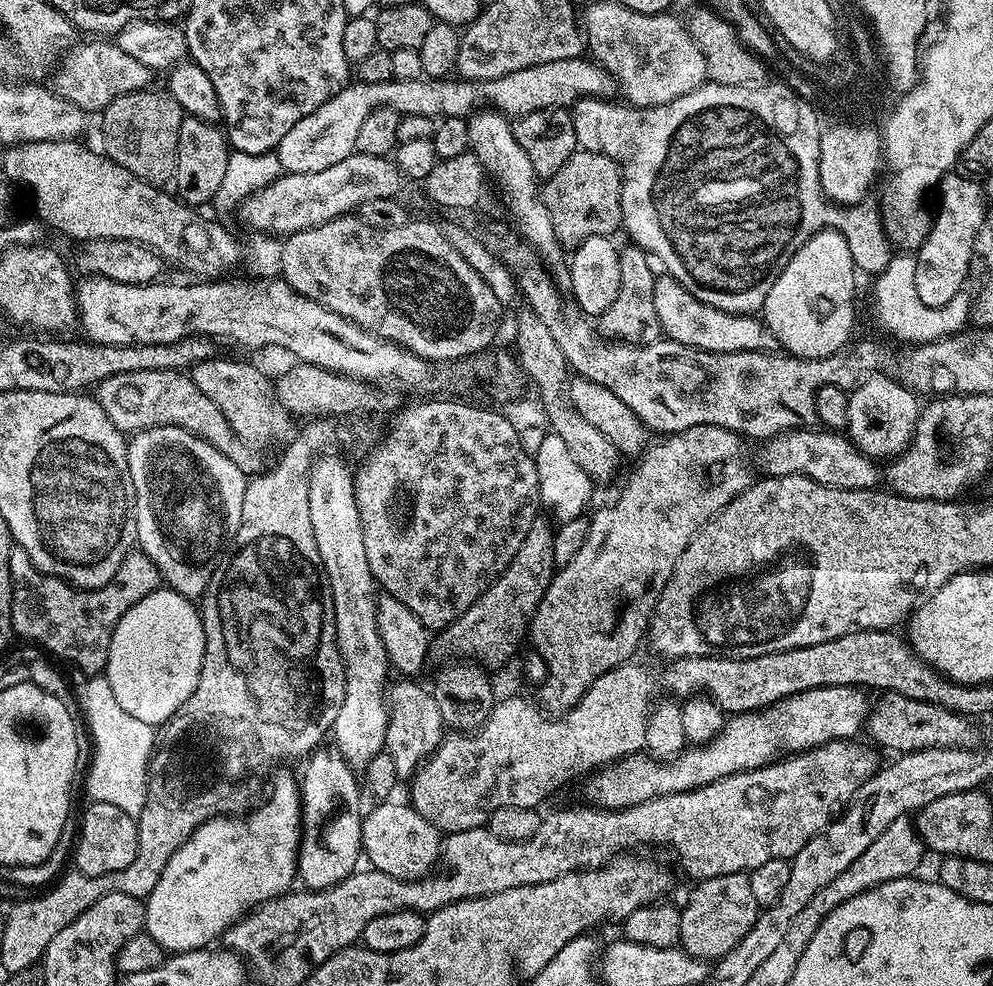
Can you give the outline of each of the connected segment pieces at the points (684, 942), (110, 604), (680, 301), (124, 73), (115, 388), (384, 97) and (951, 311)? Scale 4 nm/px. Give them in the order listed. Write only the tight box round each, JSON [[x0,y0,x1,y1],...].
[[679,872,762,962],[10,547,161,674],[654,274,780,354],[54,42,154,113],[94,369,261,474],[274,58,614,174],[872,254,973,345]]

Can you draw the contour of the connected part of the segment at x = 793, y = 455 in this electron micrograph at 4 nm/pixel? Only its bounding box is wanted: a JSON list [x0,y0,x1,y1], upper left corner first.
[754,427,881,490]

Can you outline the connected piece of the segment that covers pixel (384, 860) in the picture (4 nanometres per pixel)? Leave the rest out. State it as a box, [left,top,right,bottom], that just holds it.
[362,802,442,880]

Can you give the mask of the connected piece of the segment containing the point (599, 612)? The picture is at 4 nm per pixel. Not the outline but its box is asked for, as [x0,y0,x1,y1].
[530,424,754,710]

